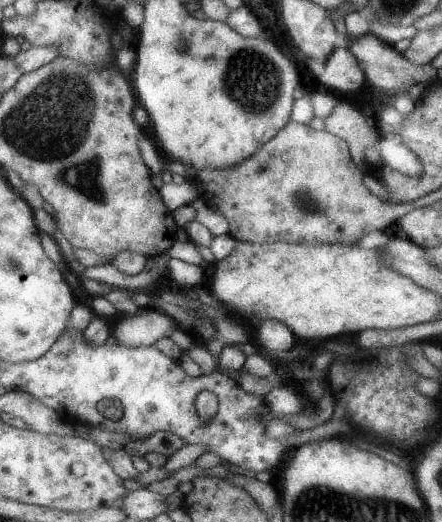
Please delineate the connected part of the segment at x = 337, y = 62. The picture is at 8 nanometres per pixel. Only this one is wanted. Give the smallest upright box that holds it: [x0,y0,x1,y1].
[316,46,365,96]

